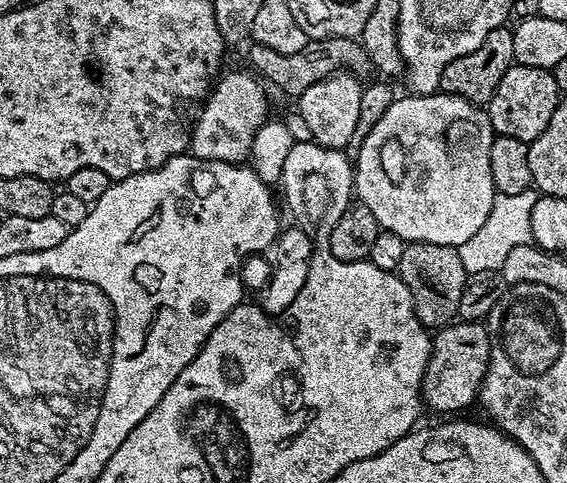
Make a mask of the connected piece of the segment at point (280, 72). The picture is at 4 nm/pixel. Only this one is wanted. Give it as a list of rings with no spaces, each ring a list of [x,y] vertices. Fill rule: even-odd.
[[[320,37],[308,40],[301,51],[293,51],[293,55],[281,55],[281,51],[273,51],[273,47],[252,44],[250,68],[268,86],[276,85],[283,93],[298,95],[304,93],[313,83],[317,83],[326,77],[332,77],[335,73],[350,71],[356,75],[372,72],[370,55],[365,47],[353,37]]]

